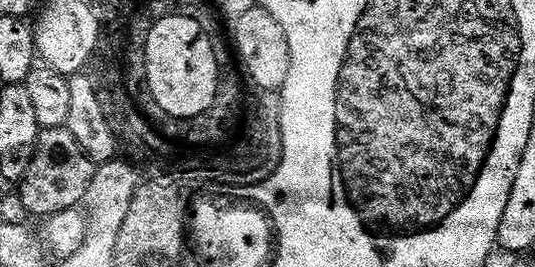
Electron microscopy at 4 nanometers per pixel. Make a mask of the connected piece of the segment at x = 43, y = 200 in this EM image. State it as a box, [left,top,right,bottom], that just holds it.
[19,127,94,220]

